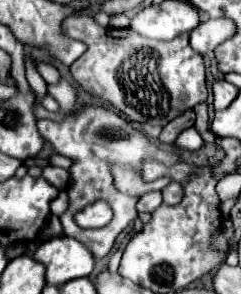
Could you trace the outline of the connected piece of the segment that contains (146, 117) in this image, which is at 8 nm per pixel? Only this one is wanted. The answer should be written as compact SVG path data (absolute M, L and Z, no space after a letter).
M67 17L63 23L63 31L87 45L87 51L69 67L71 77L75 83L79 83L89 95L99 97L103 103L115 107L119 113L123 113L129 121L137 123L151 123L151 125L167 125L187 109L193 109L195 105L203 103L207 99L207 87L205 87L205 65L197 51L189 45L189 33L181 33L173 41L155 41L141 37L133 29L113 29L113 27L101 27L91 17Z

